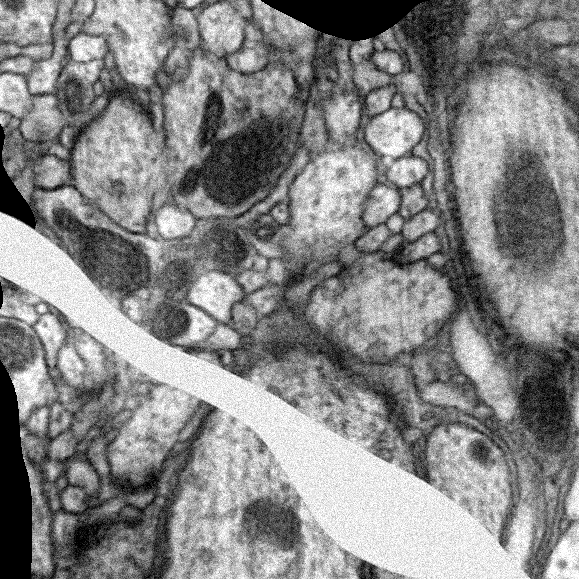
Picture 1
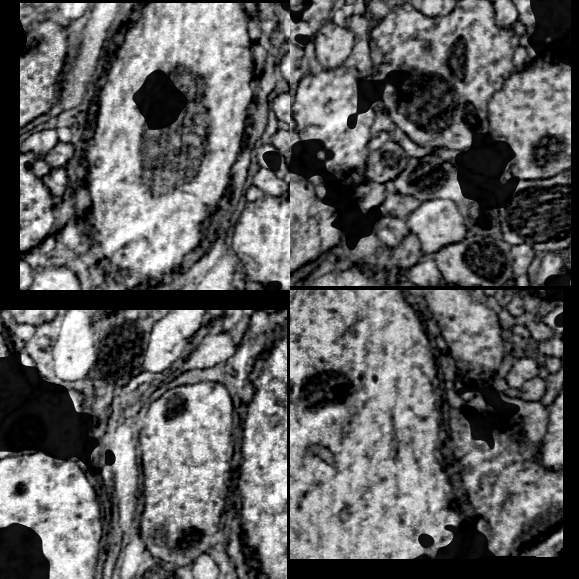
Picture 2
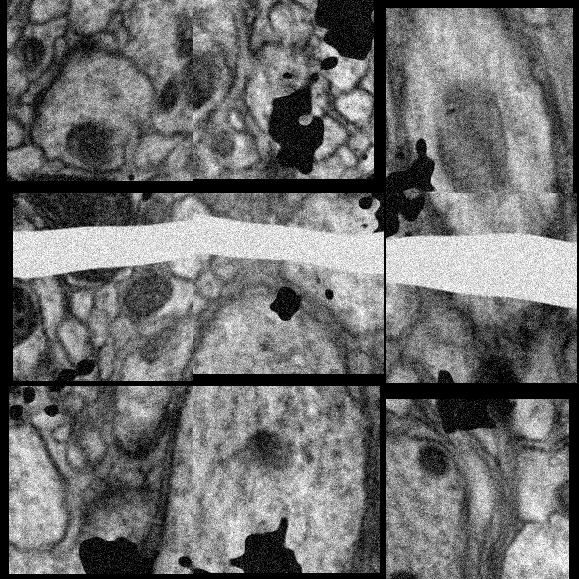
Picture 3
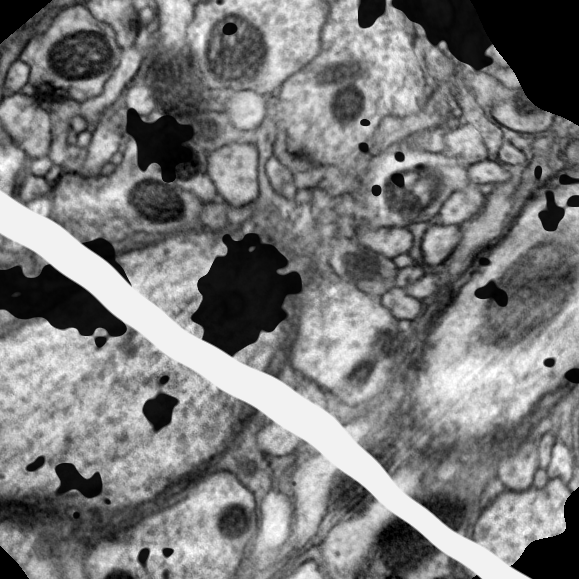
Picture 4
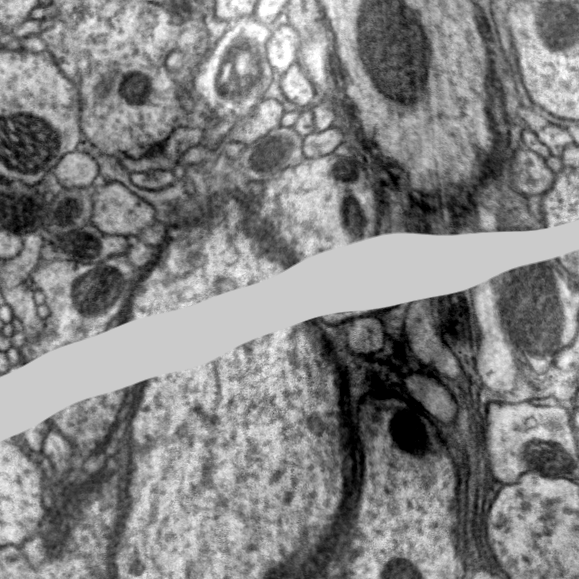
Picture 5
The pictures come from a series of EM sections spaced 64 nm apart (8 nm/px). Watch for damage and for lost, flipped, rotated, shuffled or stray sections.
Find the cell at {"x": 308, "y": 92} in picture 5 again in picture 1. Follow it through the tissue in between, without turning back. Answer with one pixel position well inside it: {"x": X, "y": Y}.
{"x": 408, "y": 172}

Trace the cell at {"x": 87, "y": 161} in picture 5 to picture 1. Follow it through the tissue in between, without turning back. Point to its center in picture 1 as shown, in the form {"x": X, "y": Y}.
{"x": 171, "y": 223}

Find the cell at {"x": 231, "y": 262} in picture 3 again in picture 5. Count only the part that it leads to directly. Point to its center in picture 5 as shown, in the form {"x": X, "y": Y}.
{"x": 153, "y": 236}

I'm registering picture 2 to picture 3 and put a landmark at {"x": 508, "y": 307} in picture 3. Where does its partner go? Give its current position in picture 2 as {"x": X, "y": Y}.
{"x": 140, "y": 240}

